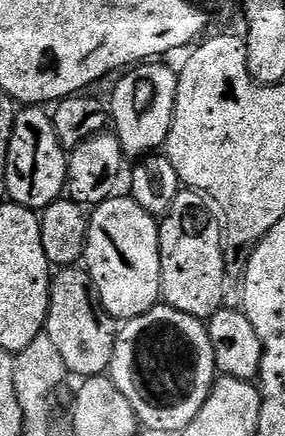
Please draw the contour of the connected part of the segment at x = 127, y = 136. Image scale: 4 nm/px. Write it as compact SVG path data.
M151 60L146 64L136 65L128 69L127 75L116 86L109 99L111 114L115 117L114 133L119 136L119 143L128 159L142 159L151 156L158 148L166 147L167 137L173 124L173 112L177 100L178 73L159 60Z

